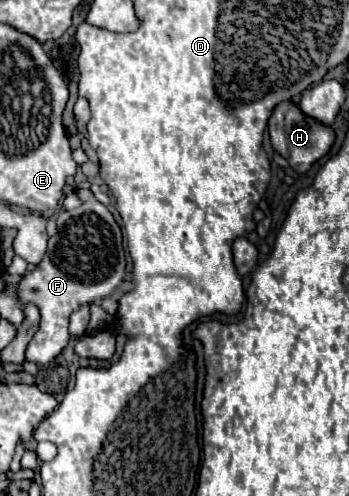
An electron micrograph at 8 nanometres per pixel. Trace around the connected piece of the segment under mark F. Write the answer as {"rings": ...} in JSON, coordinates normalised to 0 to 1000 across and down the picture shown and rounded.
{"rings":[[[221,381],[238,413],[181,425],[163,438],[163,470],[140,478],[123,526],[89,554],[54,567],[54,607],[95,611],[117,627],[112,667],[77,700],[77,728],[106,736],[146,732],[198,692],[198,639],[238,611],[289,607],[330,587],[358,554],[358,506],[347,494],[347,462],[312,421],[284,409],[255,381]]]}

